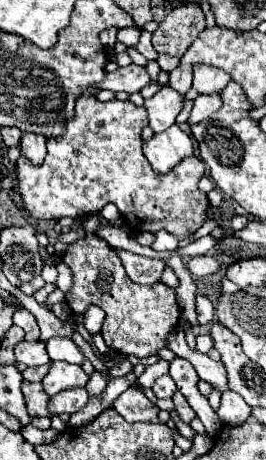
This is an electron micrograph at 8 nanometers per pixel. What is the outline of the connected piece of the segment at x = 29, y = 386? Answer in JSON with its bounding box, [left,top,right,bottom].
[22,379,50,417]

